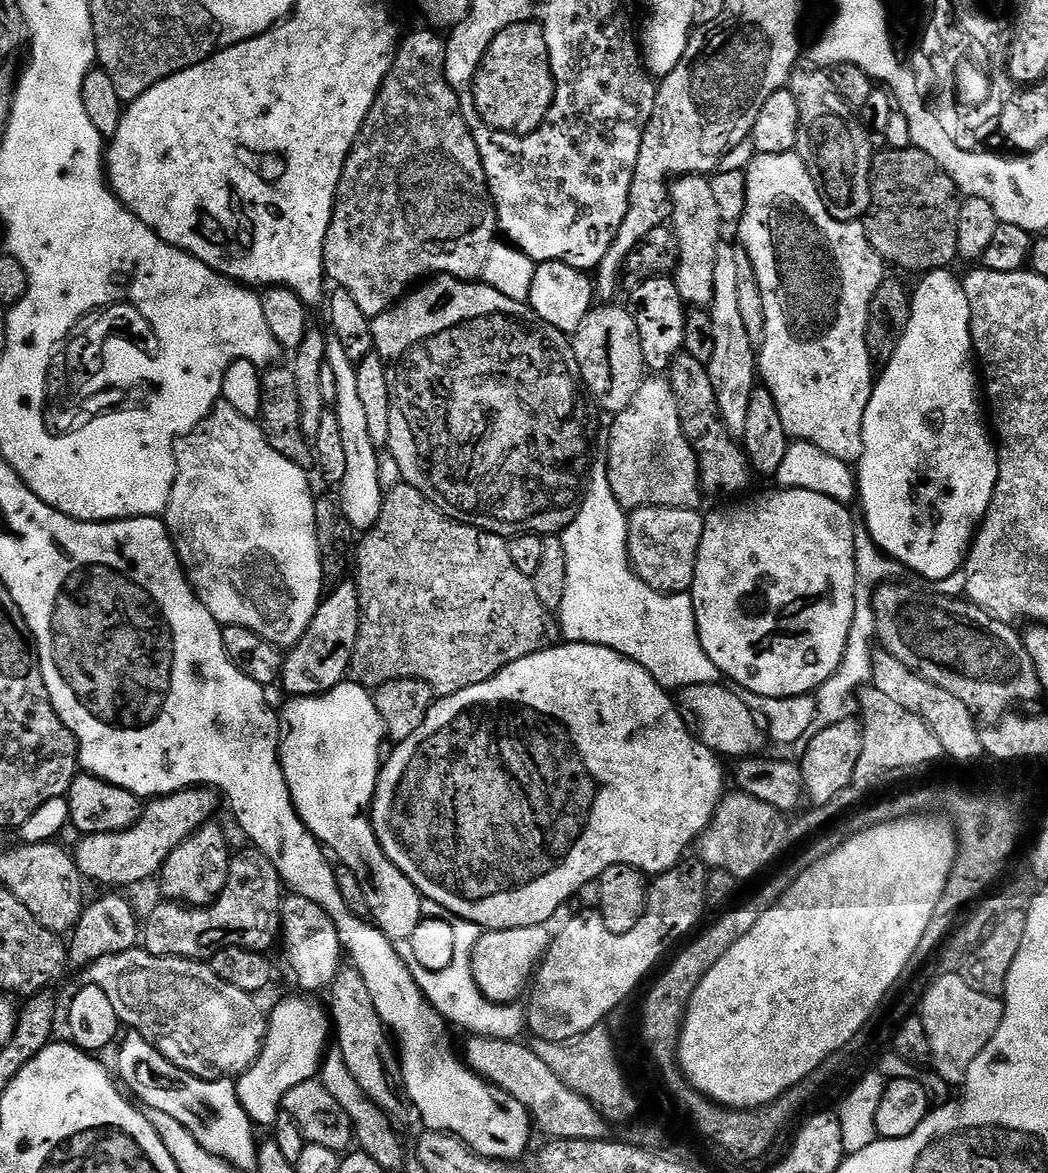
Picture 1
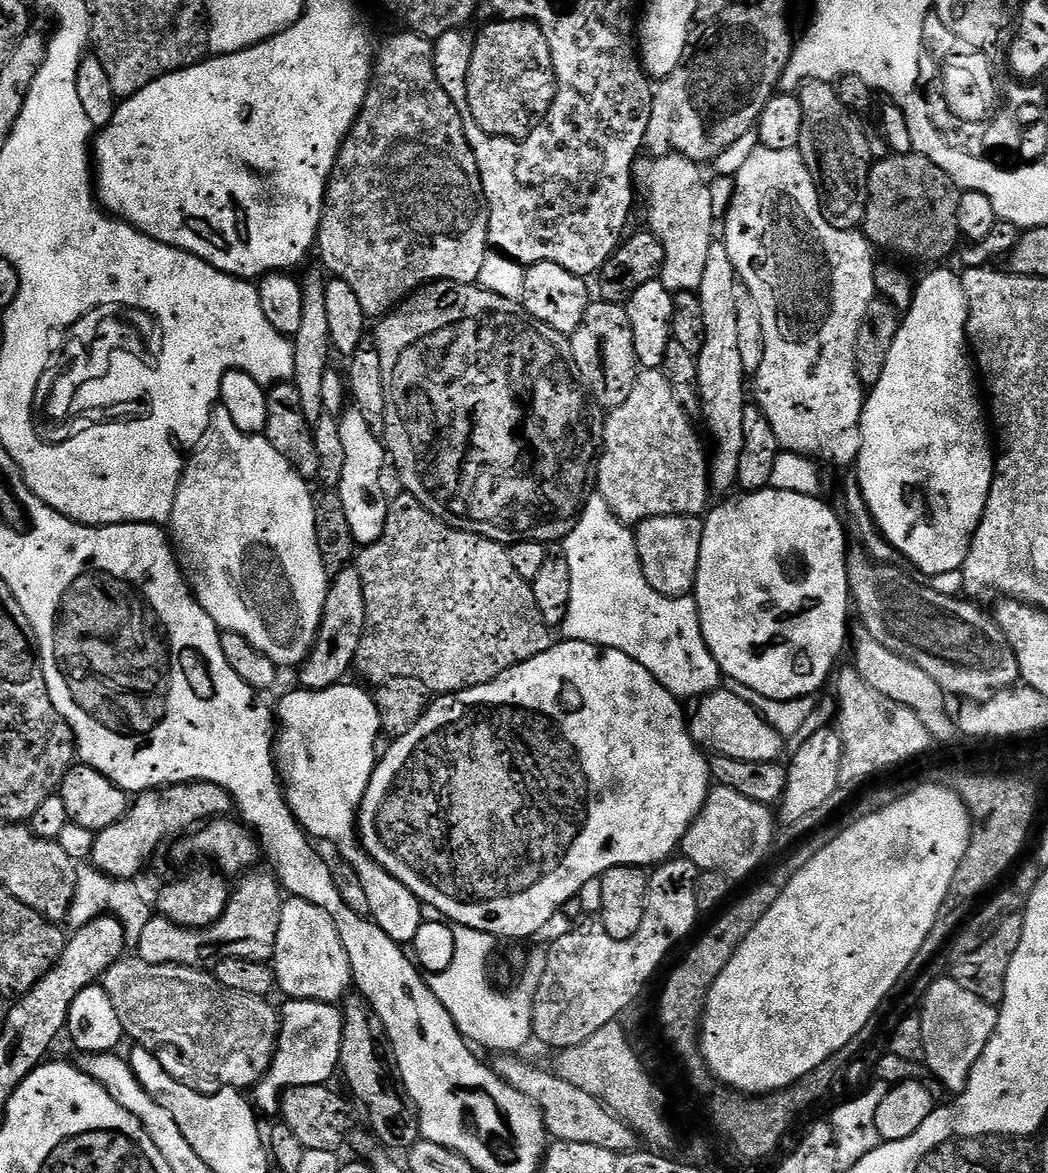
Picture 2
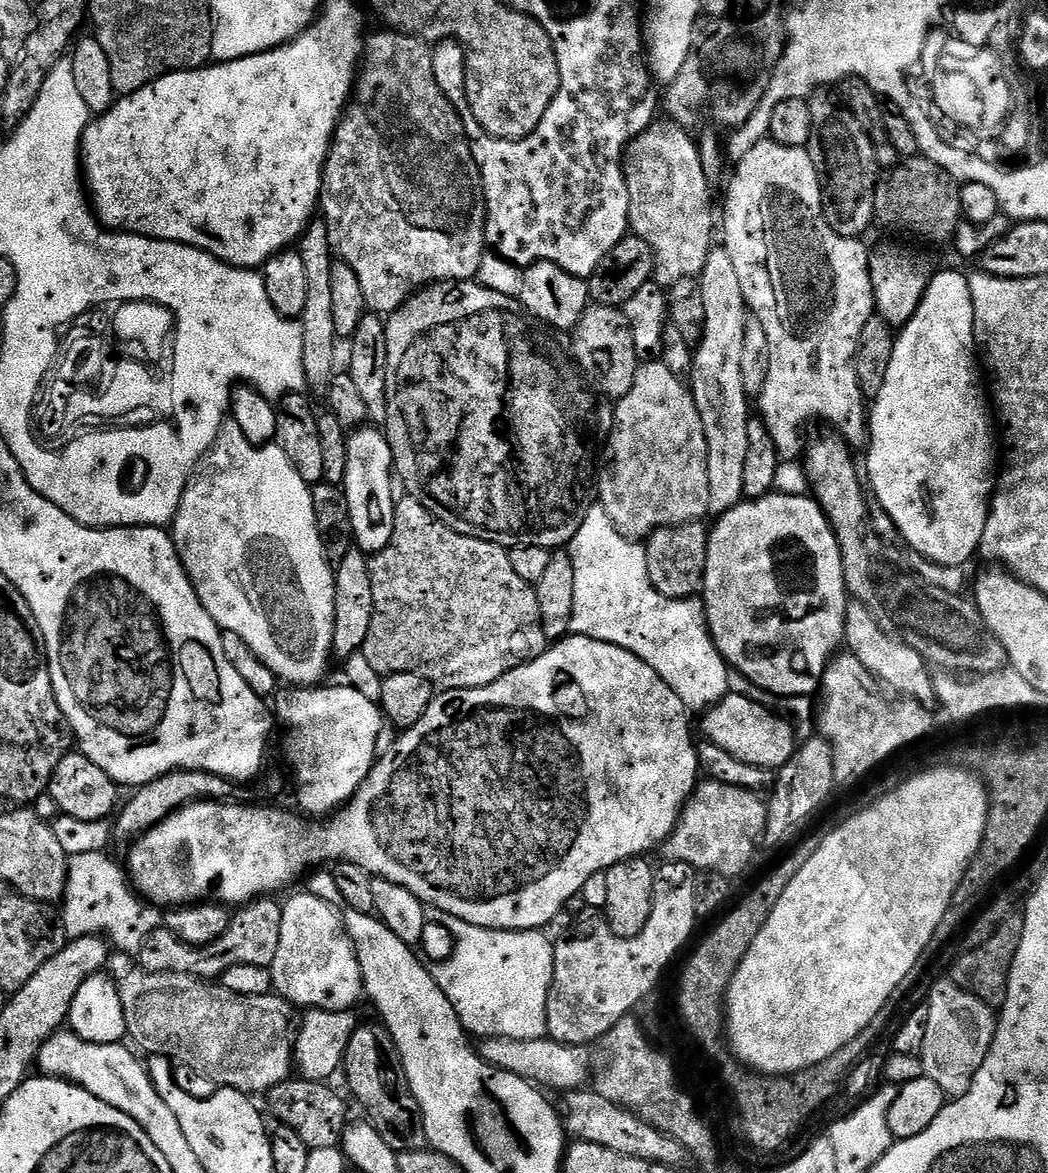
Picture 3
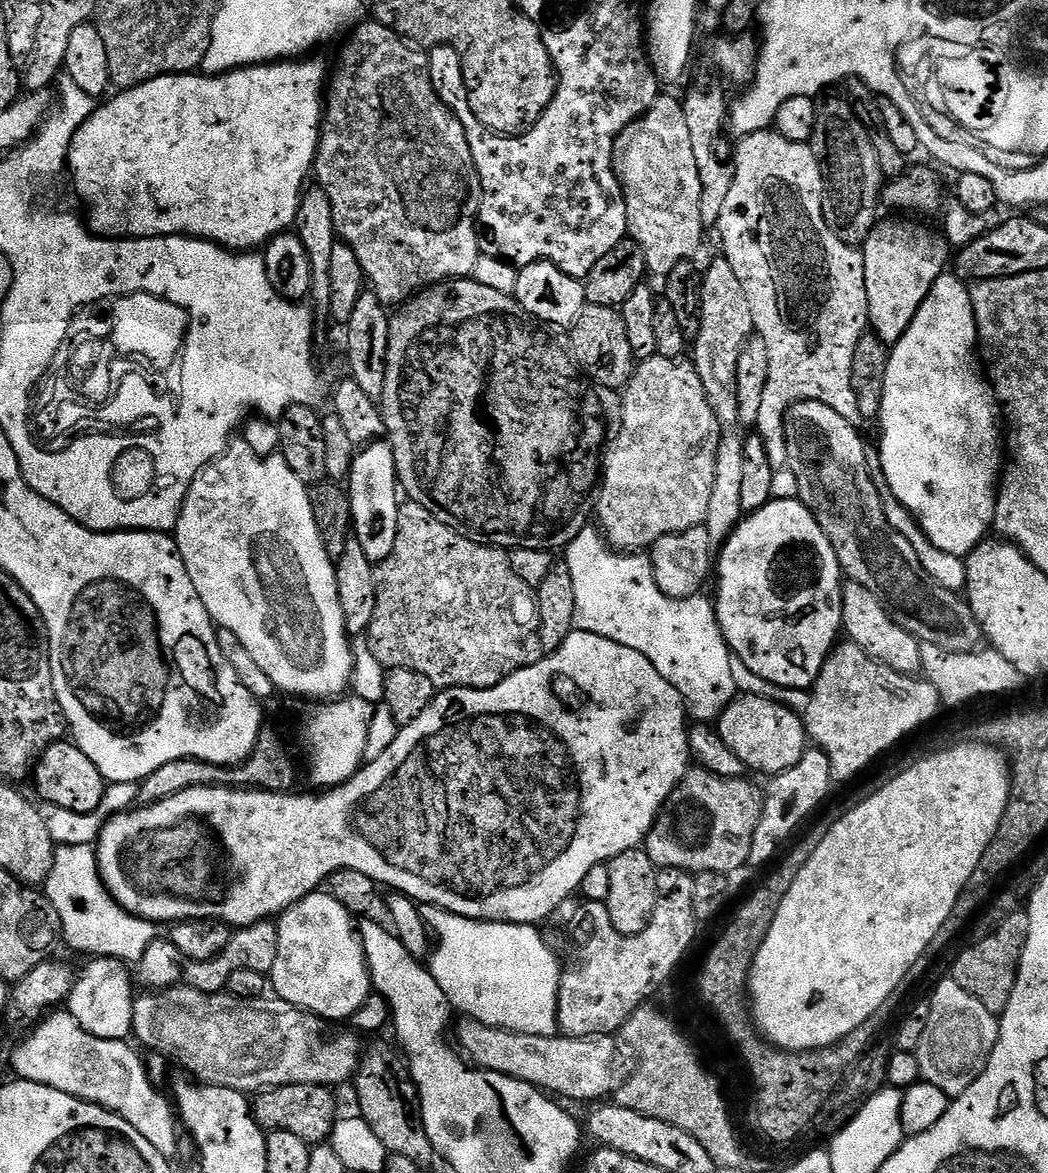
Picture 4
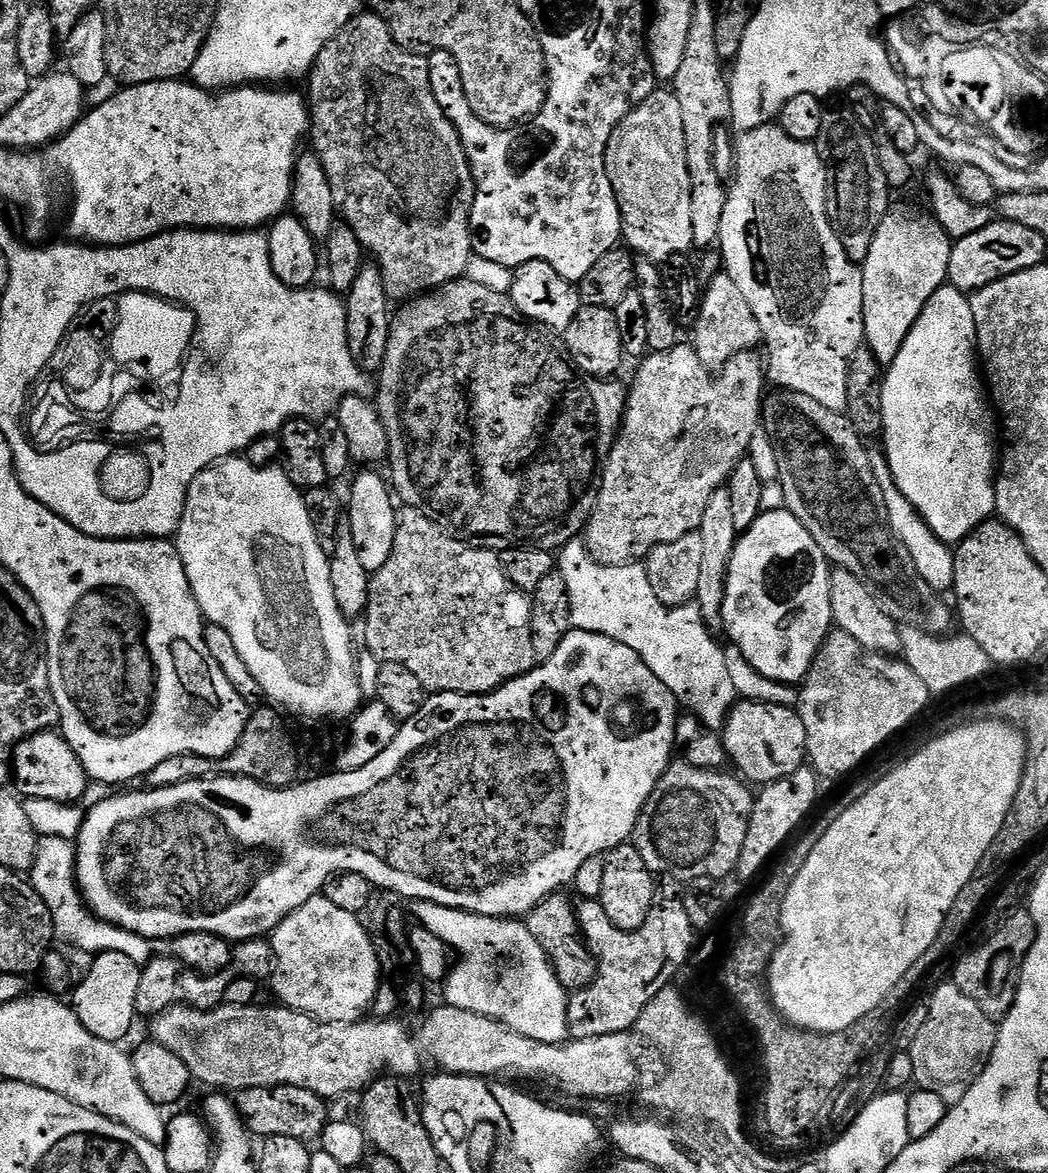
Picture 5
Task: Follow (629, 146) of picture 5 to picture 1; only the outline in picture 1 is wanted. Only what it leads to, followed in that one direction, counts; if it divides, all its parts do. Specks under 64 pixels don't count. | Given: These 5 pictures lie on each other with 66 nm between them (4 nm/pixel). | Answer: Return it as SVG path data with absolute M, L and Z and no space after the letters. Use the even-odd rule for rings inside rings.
M681 176L670 188L670 227L678 238L680 257L674 279L685 305L704 310L711 305L714 288L714 262L720 236L720 204L716 192L703 176Z

